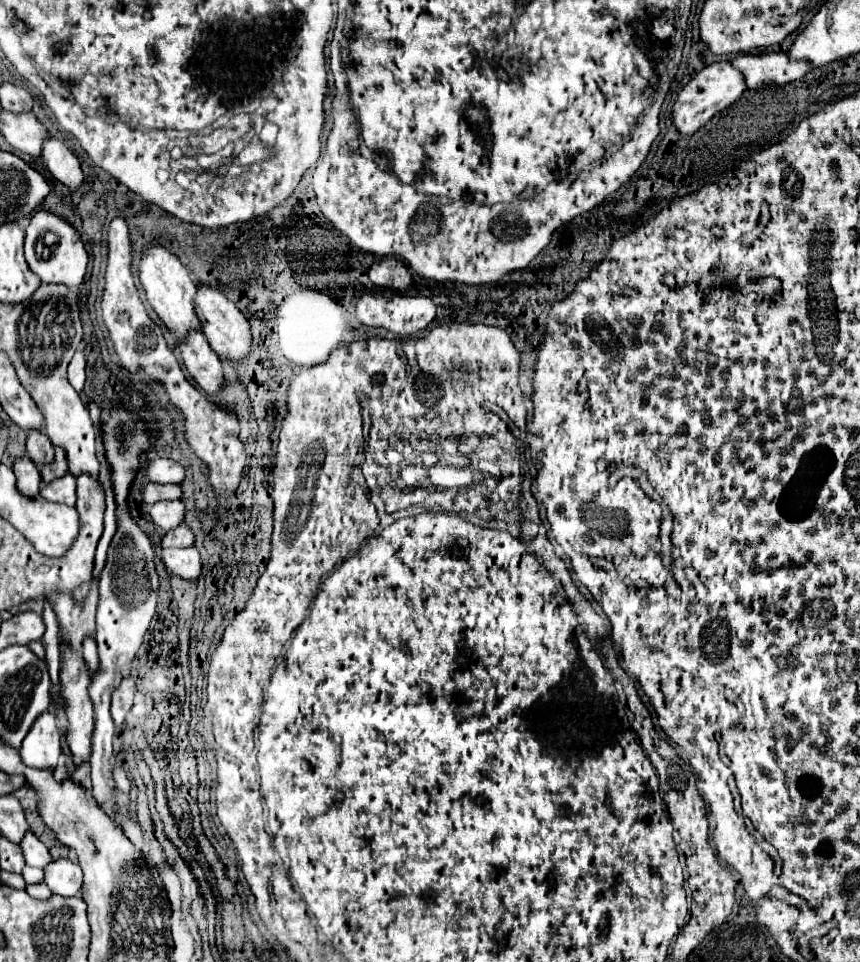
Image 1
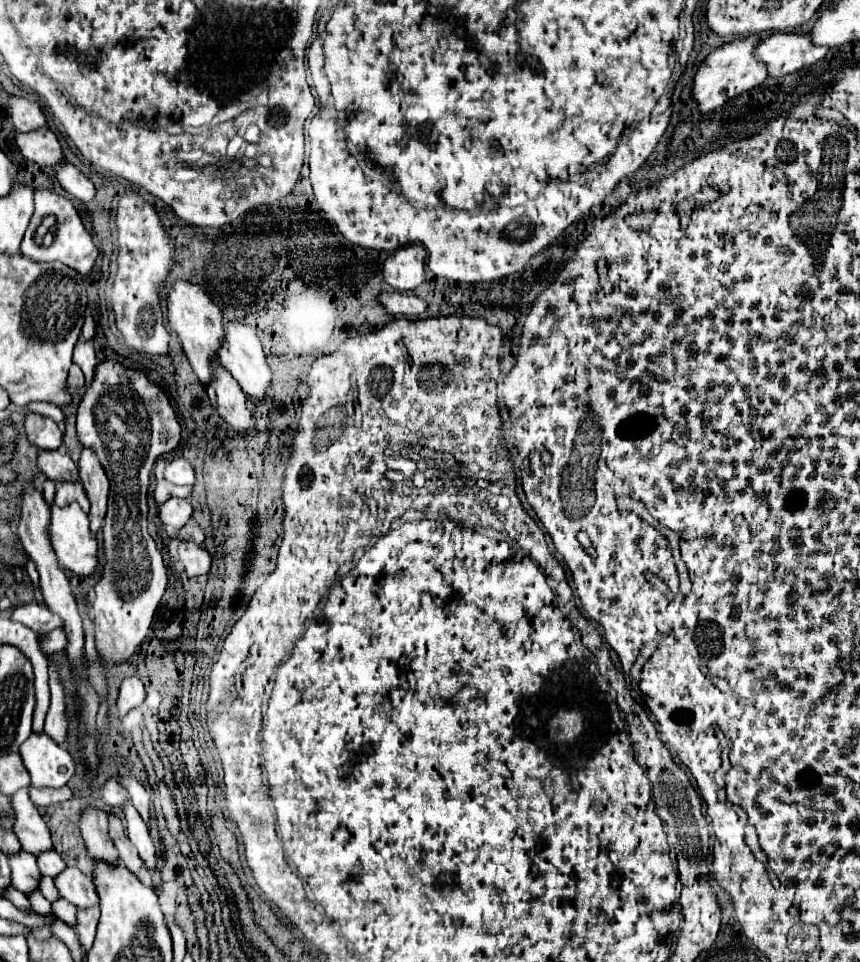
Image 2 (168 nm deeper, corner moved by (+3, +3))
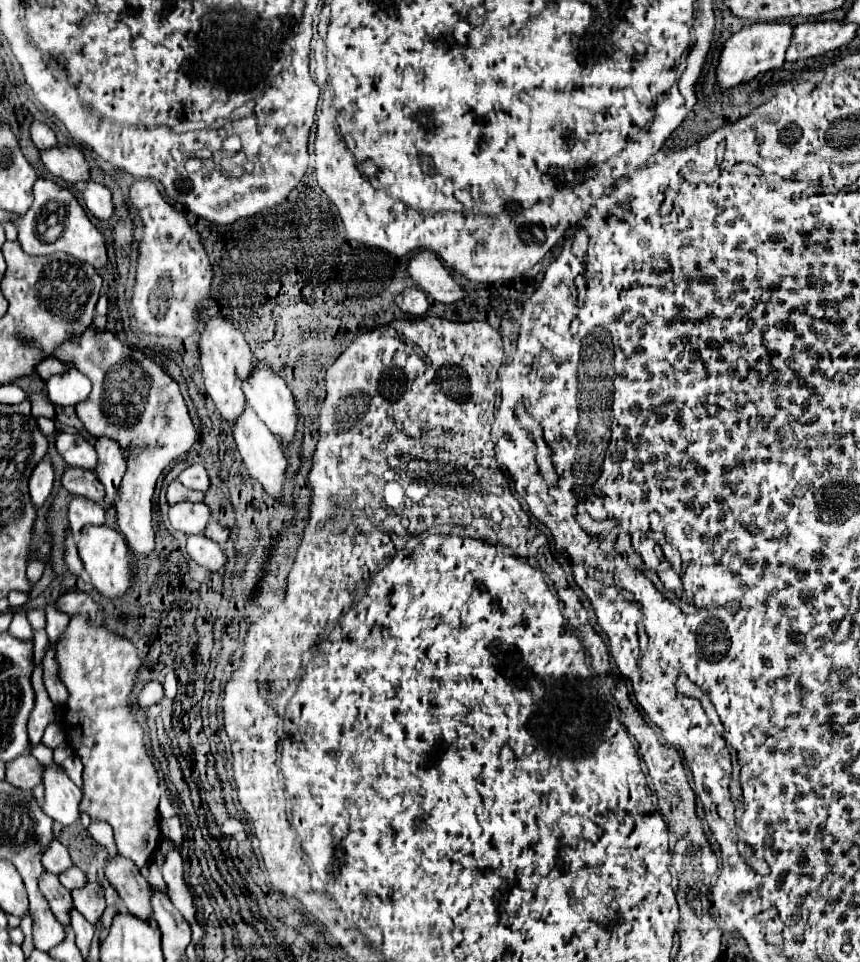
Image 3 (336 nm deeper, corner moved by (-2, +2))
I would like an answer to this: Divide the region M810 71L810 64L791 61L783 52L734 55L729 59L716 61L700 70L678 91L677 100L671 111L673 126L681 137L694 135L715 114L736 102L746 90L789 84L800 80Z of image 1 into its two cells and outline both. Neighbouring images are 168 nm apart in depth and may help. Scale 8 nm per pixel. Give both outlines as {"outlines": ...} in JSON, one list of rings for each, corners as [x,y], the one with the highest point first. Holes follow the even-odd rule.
{"outlines":[[[[783,52],[734,55],[729,61],[741,72],[746,90],[789,84],[811,71],[810,64],[791,61]]],[[[729,59],[716,61],[695,74],[688,83],[678,91],[677,100],[672,106],[671,118],[673,126],[681,137],[694,135],[709,122],[715,114],[729,107],[746,91],[741,72],[737,71]]]]}

